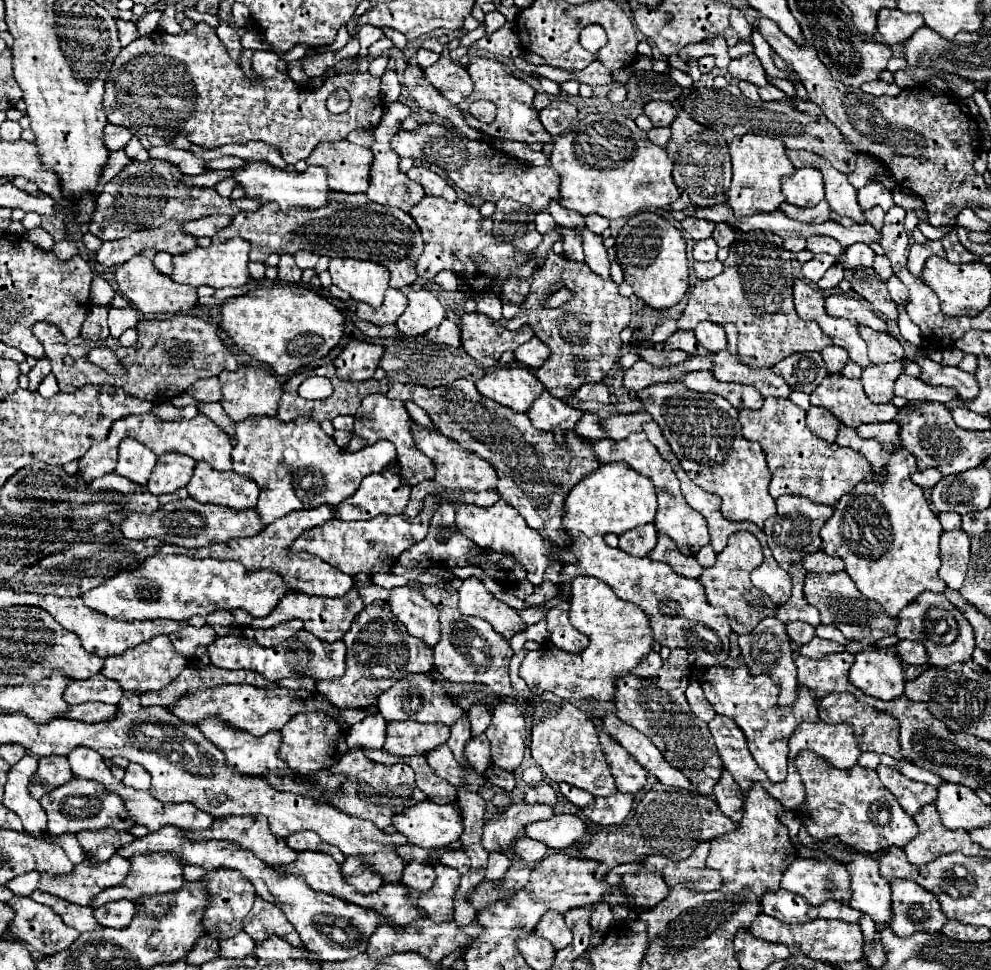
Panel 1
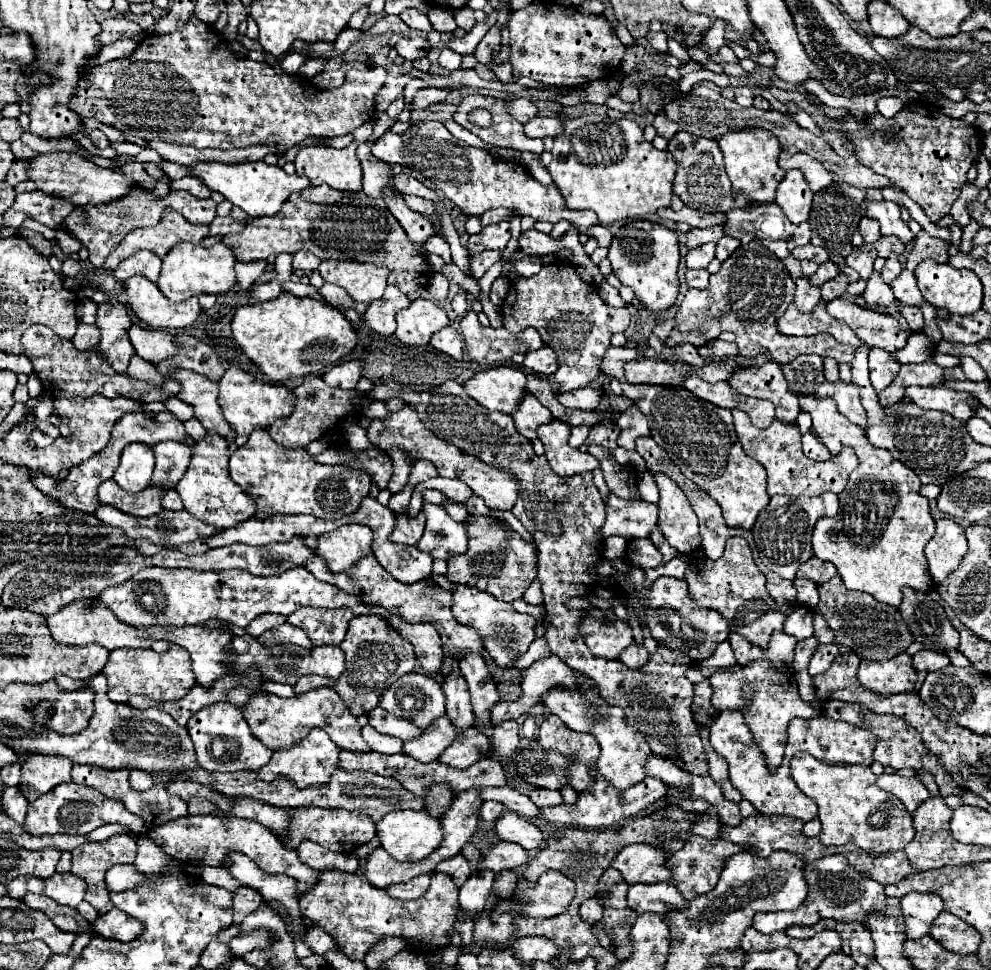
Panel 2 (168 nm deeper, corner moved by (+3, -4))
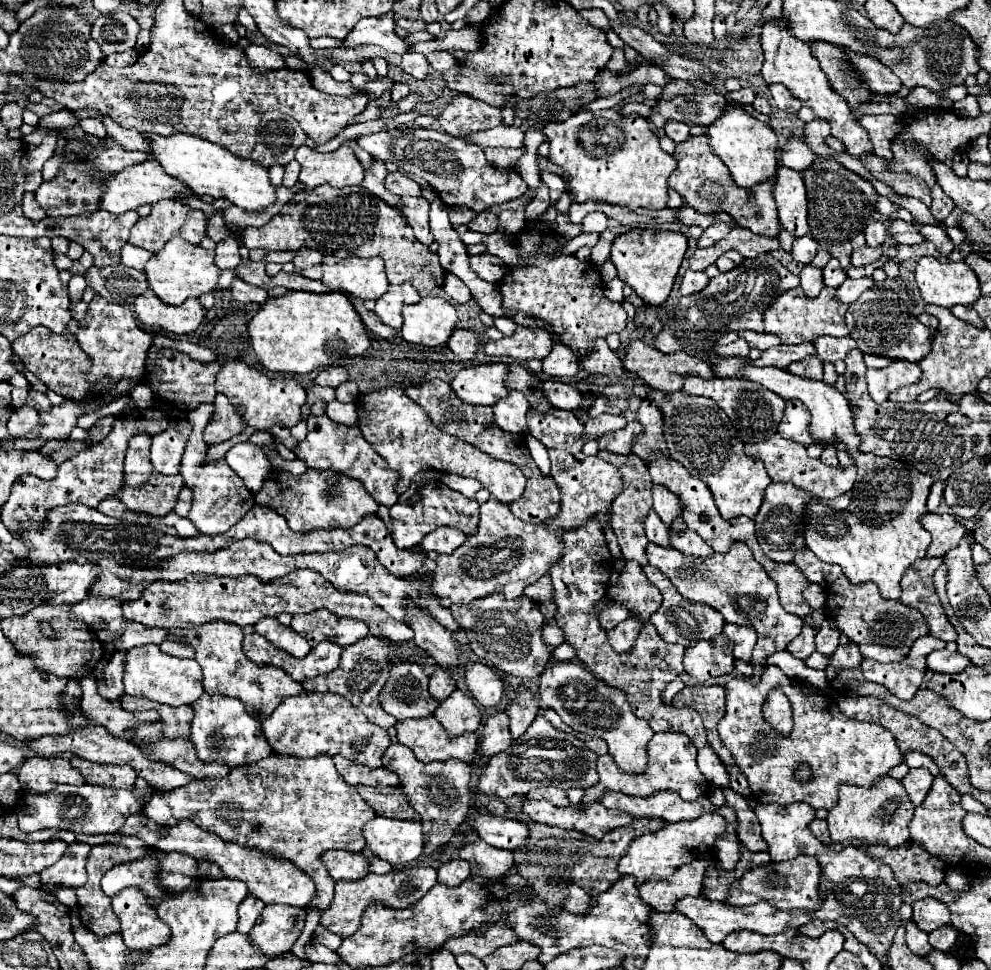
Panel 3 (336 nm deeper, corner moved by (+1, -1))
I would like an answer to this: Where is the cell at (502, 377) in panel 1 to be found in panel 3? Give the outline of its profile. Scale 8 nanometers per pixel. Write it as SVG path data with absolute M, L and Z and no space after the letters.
M484 363L484 365L474 365L474 367L464 367L452 381L450 387L456 393L456 397L464 403L470 405L494 405L494 401L506 397L508 389L504 385L506 379L506 363Z

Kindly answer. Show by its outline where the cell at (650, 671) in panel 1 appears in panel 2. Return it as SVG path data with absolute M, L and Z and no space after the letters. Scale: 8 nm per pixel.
M630 644L622 654L620 654L620 662L626 664L628 668L642 668L648 664L648 650L640 644Z

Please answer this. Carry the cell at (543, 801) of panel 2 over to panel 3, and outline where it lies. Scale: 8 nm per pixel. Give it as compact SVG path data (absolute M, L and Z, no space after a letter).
M540 787L540 789L534 789L526 795L528 799L544 799L544 801L550 801L552 805L558 805L558 807L568 807L570 801L566 797L566 791L558 789L558 787Z

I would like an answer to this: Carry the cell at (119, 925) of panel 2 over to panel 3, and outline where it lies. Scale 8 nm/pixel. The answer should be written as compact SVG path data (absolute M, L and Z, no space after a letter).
M126 887L112 897L112 907L122 923L122 939L128 949L156 949L170 941L168 925L136 887Z

